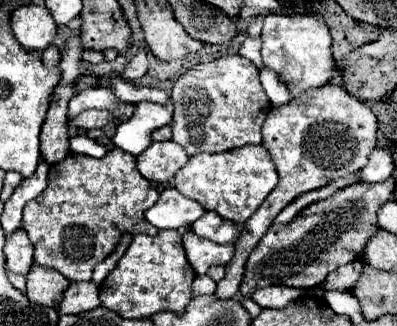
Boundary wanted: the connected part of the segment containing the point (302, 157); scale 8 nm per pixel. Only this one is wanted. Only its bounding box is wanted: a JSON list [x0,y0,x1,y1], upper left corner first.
[215,84,377,300]

